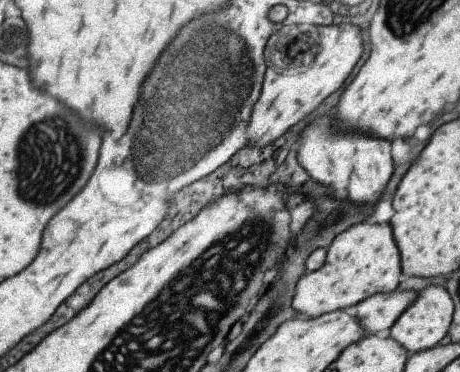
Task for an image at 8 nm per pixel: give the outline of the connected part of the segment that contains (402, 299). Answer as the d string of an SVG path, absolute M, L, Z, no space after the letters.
M394 290L367 297L344 311L358 318L364 335L372 335L379 330L387 330L397 317L415 300L415 290Z

